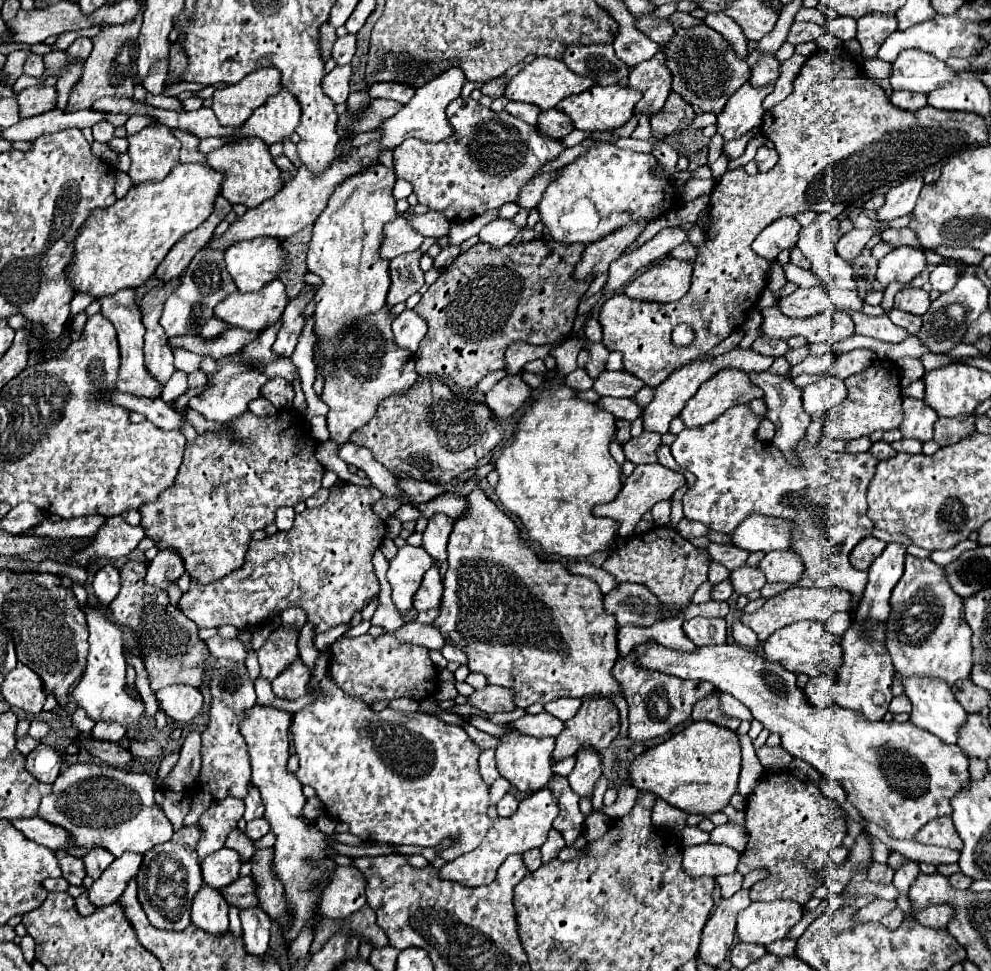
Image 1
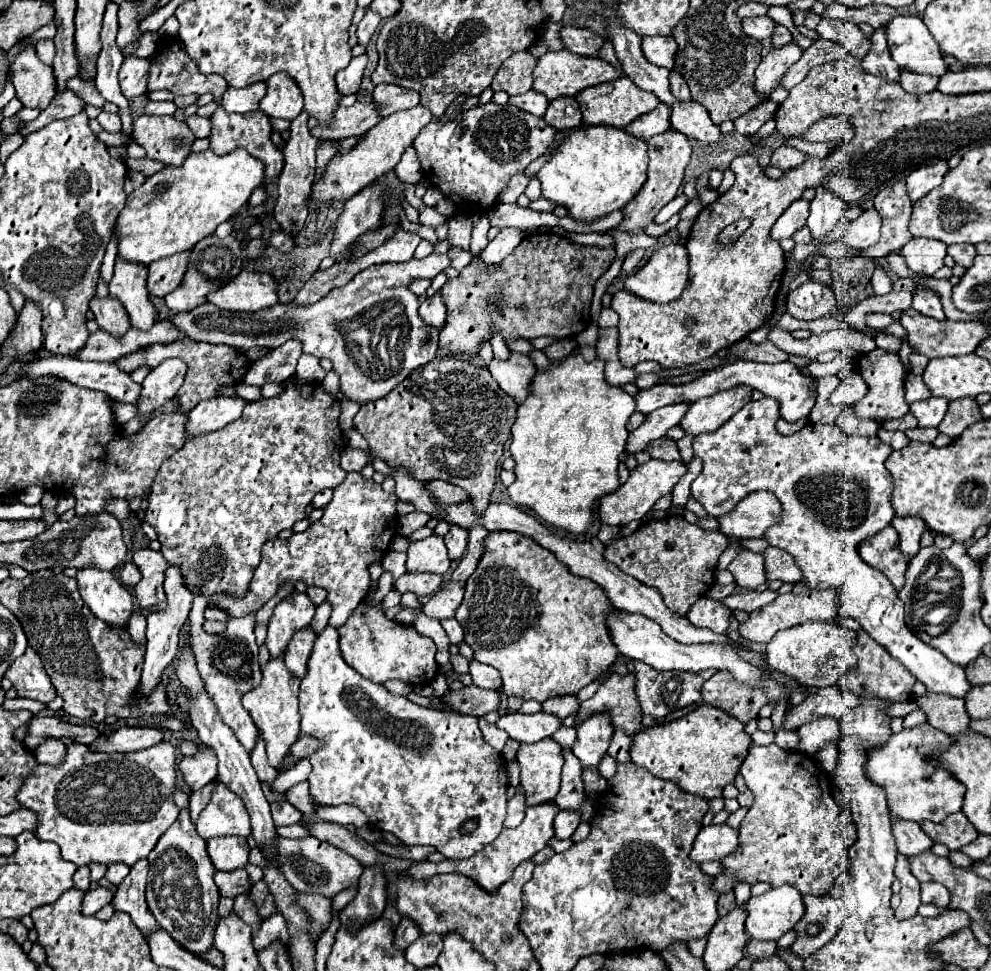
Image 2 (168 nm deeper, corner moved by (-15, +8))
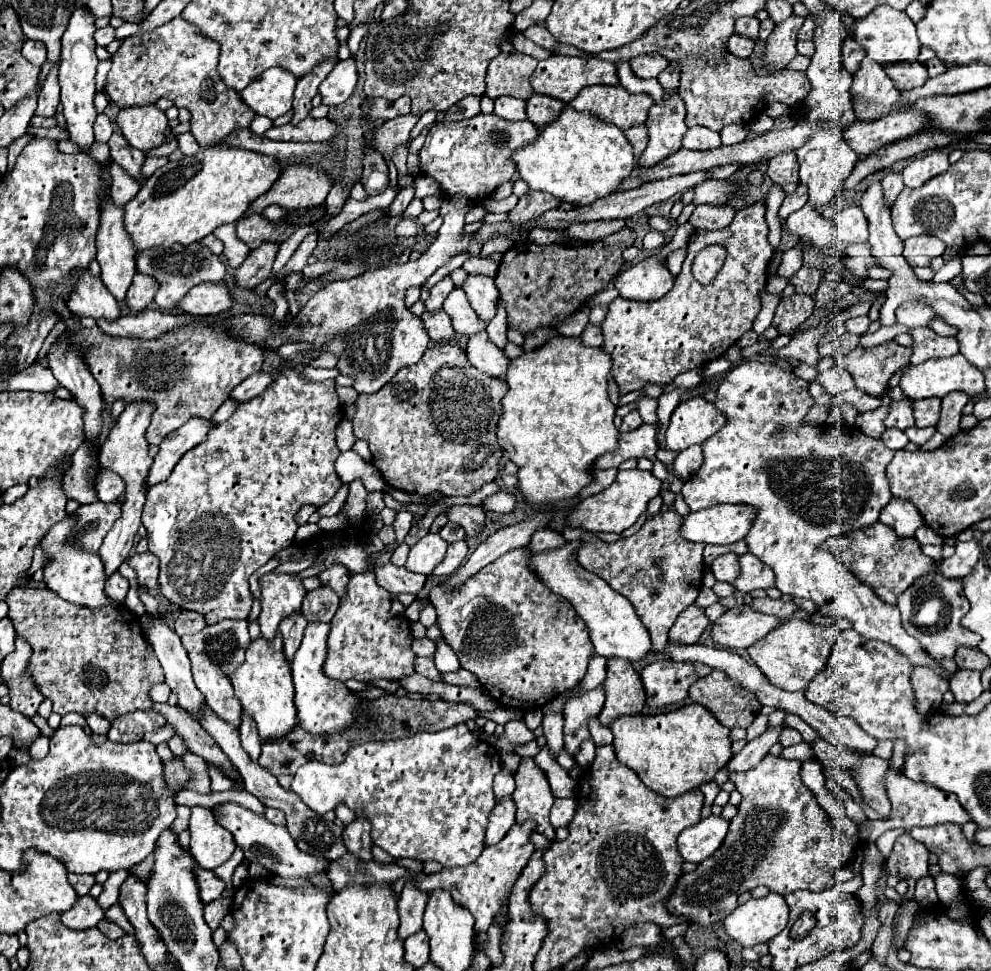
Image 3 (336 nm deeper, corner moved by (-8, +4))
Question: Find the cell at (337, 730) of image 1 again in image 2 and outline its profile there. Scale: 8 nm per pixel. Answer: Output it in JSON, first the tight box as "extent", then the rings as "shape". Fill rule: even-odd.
{"extent":[298,625,508,859],"shape":[[[330,625],[316,637],[314,651],[310,655],[310,661],[308,661],[308,673],[300,683],[298,699],[300,699],[300,715],[302,715],[302,733],[322,741],[322,747],[316,753],[312,753],[312,757],[310,757],[312,773],[308,777],[310,795],[318,803],[322,803],[322,805],[342,805],[342,803],[356,805],[368,817],[368,823],[372,827],[376,827],[380,831],[394,833],[404,845],[432,845],[448,859],[468,859],[468,857],[478,853],[482,847],[486,847],[488,843],[492,843],[500,835],[500,831],[504,827],[504,819],[506,819],[506,787],[508,787],[506,767],[504,767],[502,755],[484,741],[484,737],[482,737],[482,733],[478,729],[478,719],[476,717],[460,715],[460,713],[452,713],[452,711],[438,711],[438,709],[432,709],[432,707],[420,707],[420,705],[412,703],[410,699],[394,697],[382,685],[376,685],[376,683],[360,677],[342,659],[342,653],[340,653],[340,647],[338,647],[338,631],[334,627],[330,627]],[[466,819],[476,819],[478,821],[478,829],[474,833],[470,833],[470,835],[460,833],[460,825]]]}

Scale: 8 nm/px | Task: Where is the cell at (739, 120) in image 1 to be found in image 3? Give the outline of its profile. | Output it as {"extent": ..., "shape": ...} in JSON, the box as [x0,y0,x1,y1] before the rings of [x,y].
{"extent":[765,15,805,69],"shape":[[[791,15],[789,19],[785,19],[783,23],[777,23],[773,33],[767,39],[767,47],[765,47],[765,55],[771,61],[767,63],[767,69],[783,69],[795,55],[797,55],[797,31],[801,29],[805,17],[799,15]]]}

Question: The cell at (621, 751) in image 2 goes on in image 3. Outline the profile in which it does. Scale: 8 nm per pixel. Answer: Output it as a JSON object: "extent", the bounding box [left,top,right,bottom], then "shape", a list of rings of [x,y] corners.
{"extent":[589,717,613,743],"shape":[[[591,717],[589,719],[589,733],[591,733],[591,739],[595,743],[611,743],[613,741],[613,733],[609,727],[601,725],[597,717]]]}

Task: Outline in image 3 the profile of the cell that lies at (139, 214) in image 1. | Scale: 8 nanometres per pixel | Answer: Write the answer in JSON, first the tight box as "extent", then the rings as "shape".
{"extent":[125,147,279,251],"shape":[[[233,147],[201,149],[193,157],[169,161],[141,185],[139,193],[125,205],[125,229],[137,251],[171,247],[173,243],[191,245],[213,233],[219,225],[237,221],[279,177],[279,161],[269,155]]]}

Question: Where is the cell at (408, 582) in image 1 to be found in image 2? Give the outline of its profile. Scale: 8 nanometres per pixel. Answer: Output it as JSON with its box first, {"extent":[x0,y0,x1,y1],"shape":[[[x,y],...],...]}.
{"extent":[406,535,450,573],"shape":[[[430,535],[428,539],[414,541],[408,547],[408,561],[406,569],[418,573],[446,573],[450,567],[448,549],[444,539],[438,535]]]}

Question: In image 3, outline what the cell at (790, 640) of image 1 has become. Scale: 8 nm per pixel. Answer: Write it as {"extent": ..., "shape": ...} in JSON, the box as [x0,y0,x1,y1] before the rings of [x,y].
{"extent":[747,619,839,691],"shape":[[[789,619],[789,623],[785,621],[777,625],[773,631],[767,633],[767,637],[753,643],[747,651],[753,663],[775,687],[781,687],[785,691],[799,691],[807,687],[809,679],[813,679],[813,675],[817,675],[821,667],[825,667],[837,635],[839,635],[837,625],[821,627],[803,619]]]}

